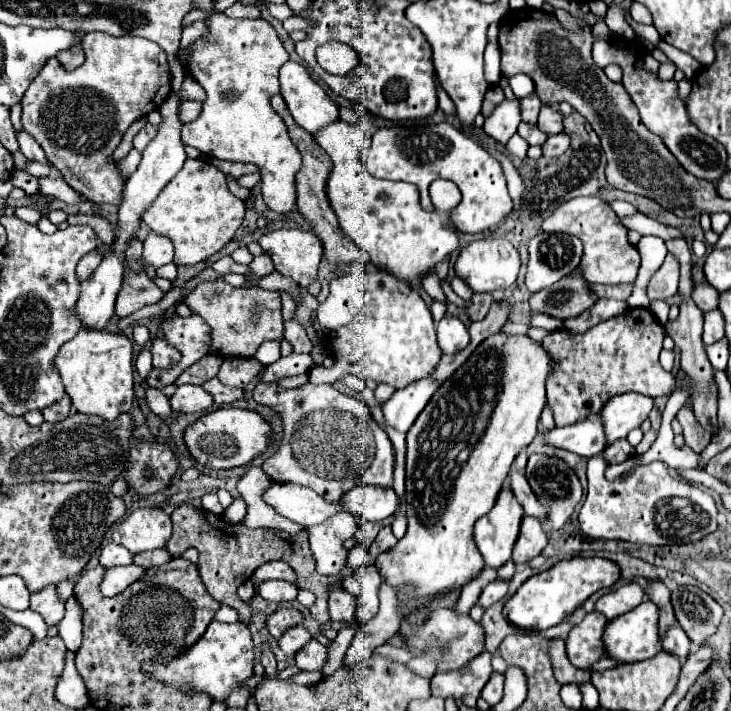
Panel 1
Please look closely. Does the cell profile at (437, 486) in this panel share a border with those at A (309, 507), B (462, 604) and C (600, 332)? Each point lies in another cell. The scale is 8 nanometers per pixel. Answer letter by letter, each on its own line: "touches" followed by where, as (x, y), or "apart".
A: apart
B: touches (472, 580)
C: touches (552, 374)

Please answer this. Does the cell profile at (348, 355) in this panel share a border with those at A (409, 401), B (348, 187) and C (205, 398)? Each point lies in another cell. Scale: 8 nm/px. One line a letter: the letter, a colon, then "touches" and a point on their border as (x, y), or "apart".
A: touches (412, 382)
B: touches (399, 280)
C: apart

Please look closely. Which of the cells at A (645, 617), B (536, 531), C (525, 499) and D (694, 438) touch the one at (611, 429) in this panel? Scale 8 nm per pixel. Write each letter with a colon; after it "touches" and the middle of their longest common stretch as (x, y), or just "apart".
A: apart
B: apart
C: apart
D: apart

